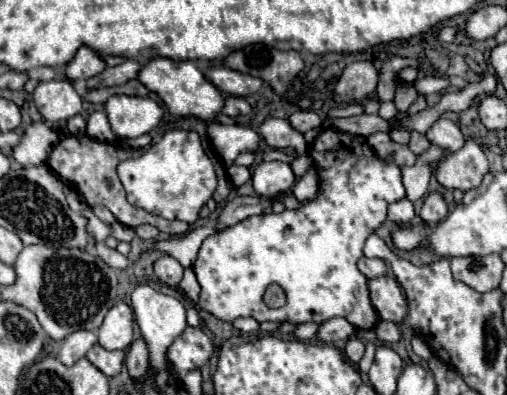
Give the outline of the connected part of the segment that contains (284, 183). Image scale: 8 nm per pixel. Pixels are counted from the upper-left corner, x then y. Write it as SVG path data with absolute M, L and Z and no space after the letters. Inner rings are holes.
M260 162L252 174L254 192L262 198L270 198L292 188L296 176L292 168L284 162Z

